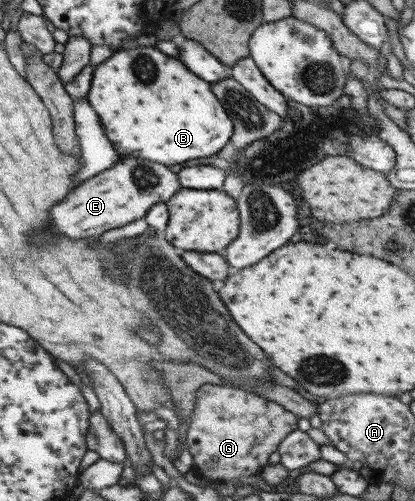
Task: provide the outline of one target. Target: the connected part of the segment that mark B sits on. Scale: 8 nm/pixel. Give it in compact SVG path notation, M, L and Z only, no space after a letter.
M154 47L122 48L96 65L87 99L121 157L138 154L174 166L220 152L232 136L232 120L212 94L210 84L192 74L180 60Z

